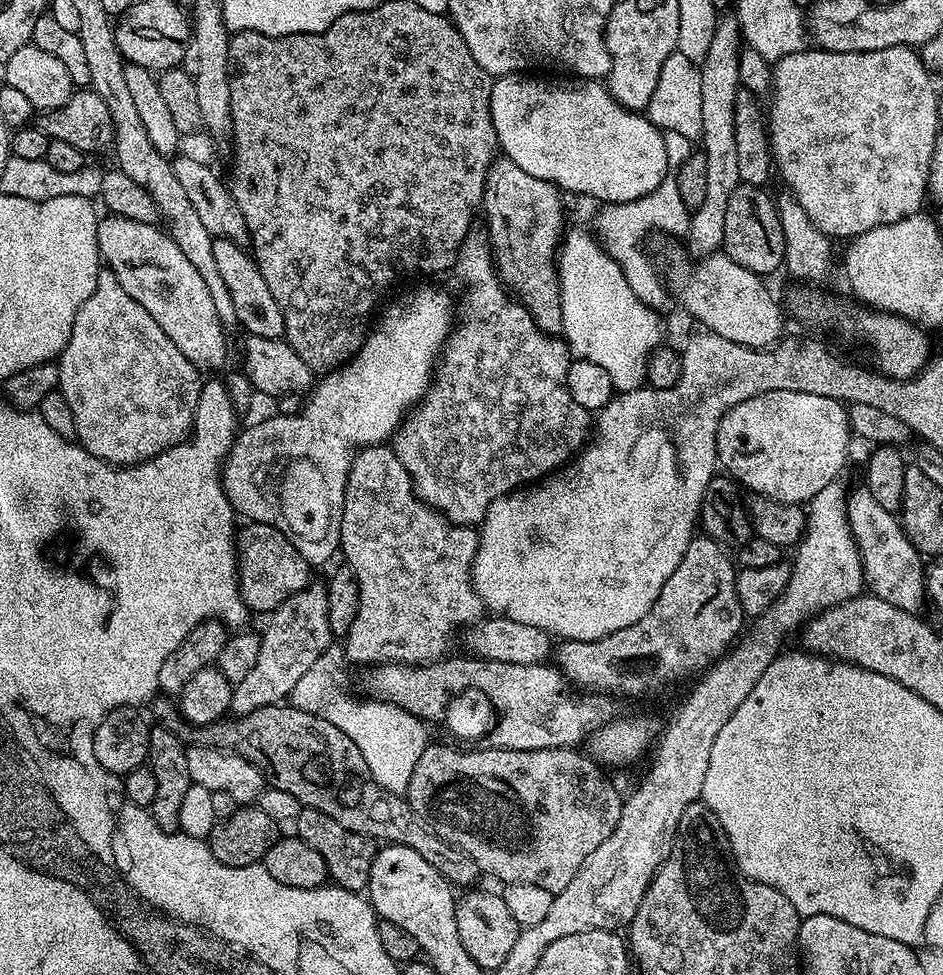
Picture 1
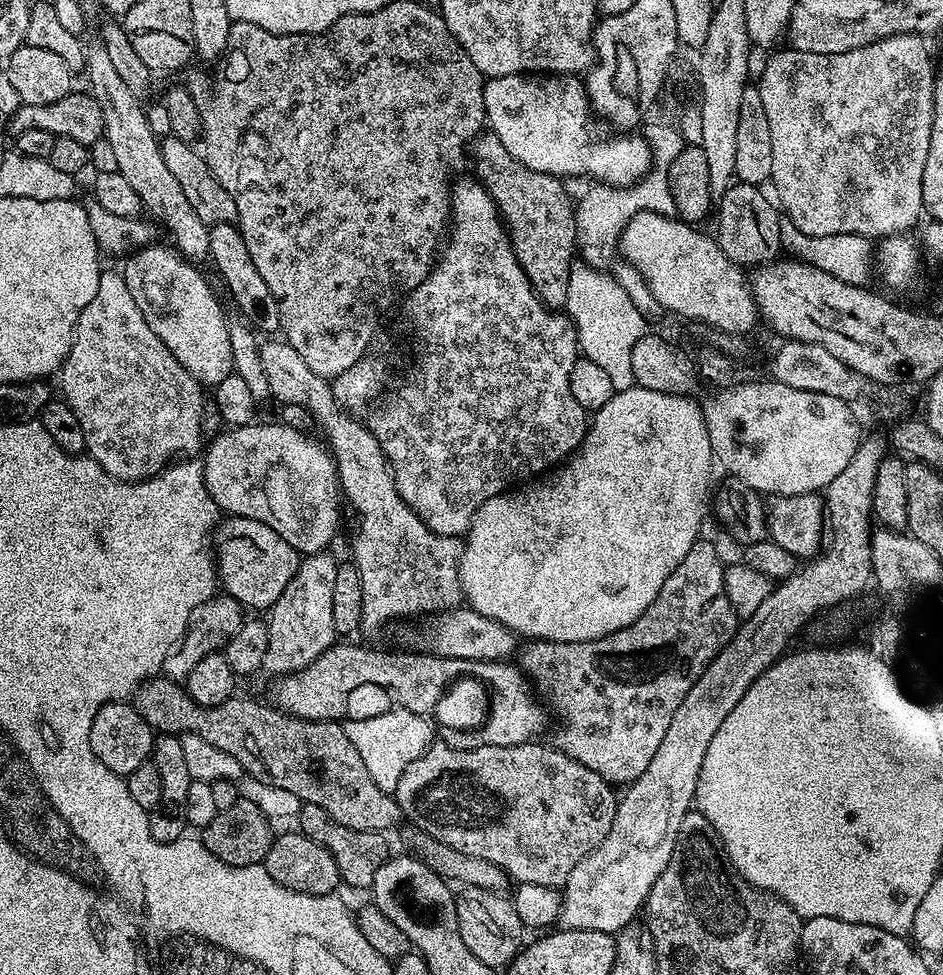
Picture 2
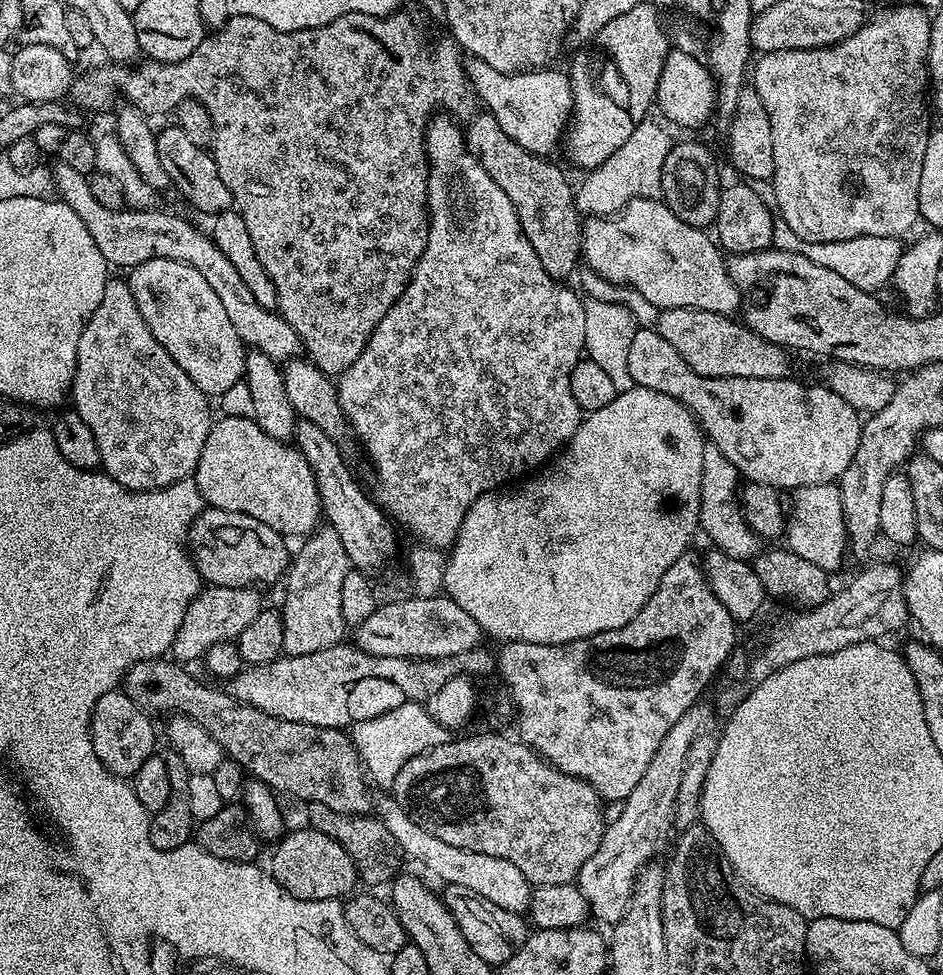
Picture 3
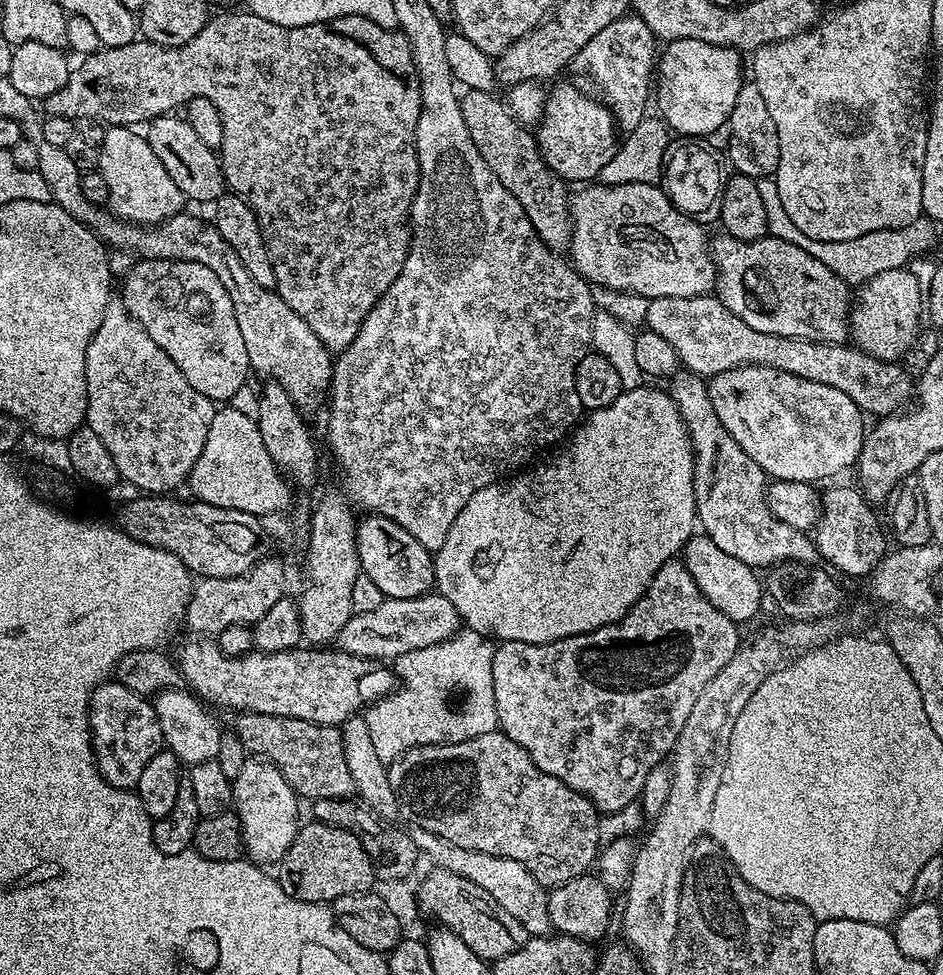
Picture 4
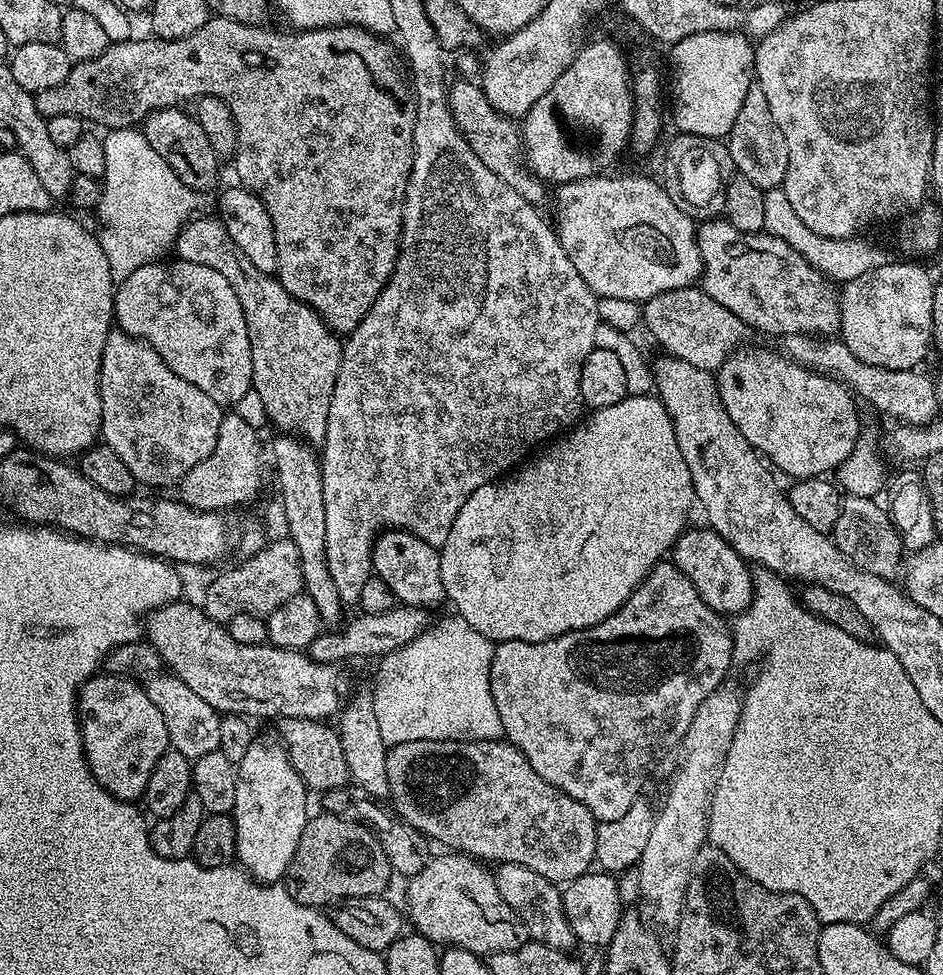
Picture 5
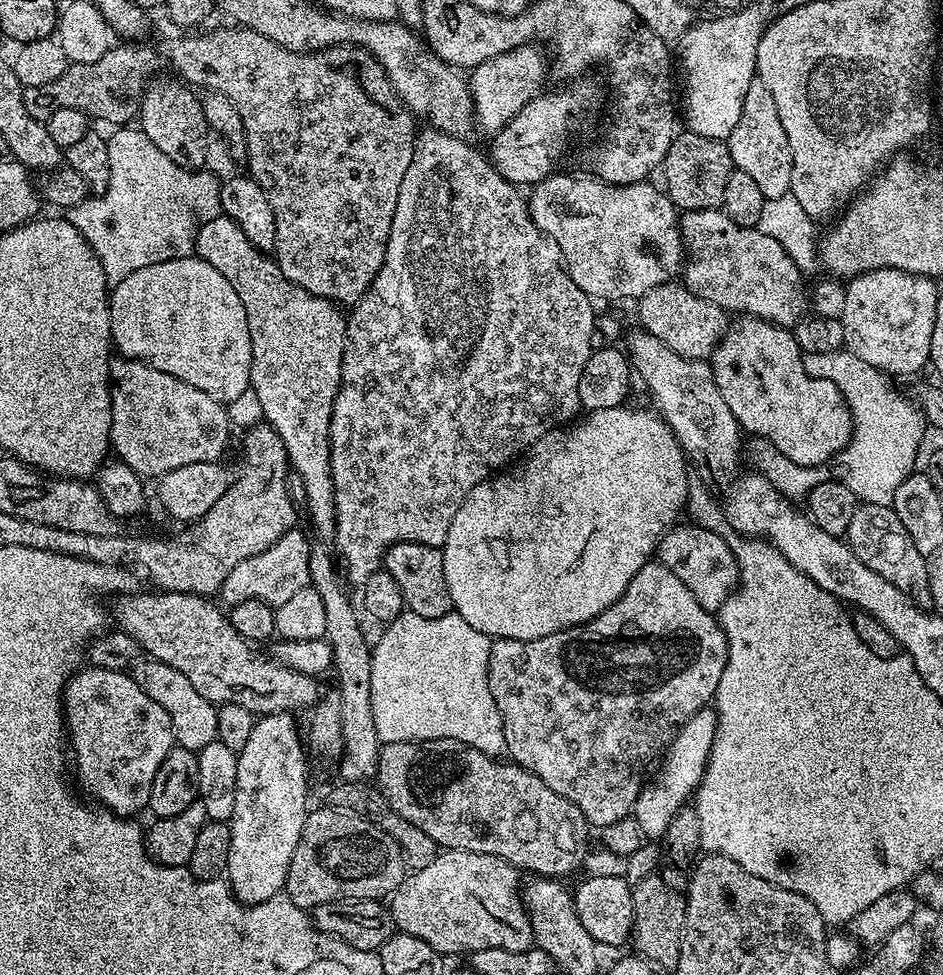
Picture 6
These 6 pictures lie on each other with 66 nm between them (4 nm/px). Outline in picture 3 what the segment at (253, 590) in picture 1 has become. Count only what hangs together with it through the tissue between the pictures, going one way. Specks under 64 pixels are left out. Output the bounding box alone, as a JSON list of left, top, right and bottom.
[187,507,290,588]

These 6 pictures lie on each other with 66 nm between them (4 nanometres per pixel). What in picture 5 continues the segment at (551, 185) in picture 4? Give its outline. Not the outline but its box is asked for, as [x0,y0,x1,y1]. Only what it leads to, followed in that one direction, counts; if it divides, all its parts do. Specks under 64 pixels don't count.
[448,78,546,205]

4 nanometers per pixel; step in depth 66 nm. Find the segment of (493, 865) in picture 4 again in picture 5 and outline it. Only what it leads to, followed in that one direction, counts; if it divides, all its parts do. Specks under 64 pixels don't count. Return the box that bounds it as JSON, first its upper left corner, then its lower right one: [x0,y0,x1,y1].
[494,864,578,950]

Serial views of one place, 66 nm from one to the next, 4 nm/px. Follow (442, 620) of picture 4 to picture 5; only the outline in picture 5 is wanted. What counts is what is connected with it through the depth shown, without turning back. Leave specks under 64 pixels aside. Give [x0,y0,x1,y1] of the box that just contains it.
[307,606,429,665]

